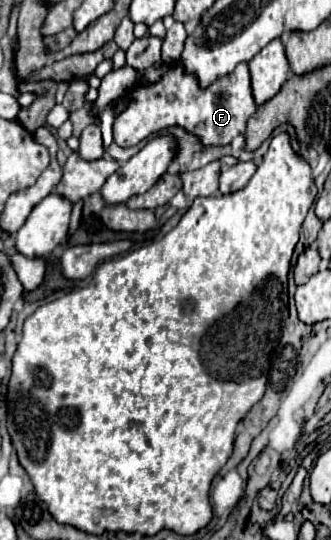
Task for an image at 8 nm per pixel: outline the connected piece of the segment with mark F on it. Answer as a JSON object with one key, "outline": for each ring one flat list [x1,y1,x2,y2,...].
{"outline":[[239,64,235,72,225,78,219,78,207,90,201,90,195,76,187,76,183,68,169,66,169,70,161,76,161,80,153,86,133,88,127,96,127,108,117,116,113,126,113,138,121,148,135,146,145,140,149,134,159,132,169,126,183,126,197,136,205,146,213,144,229,144,235,136,245,132,247,120,255,114,257,104,251,92,249,68,247,64]]}

